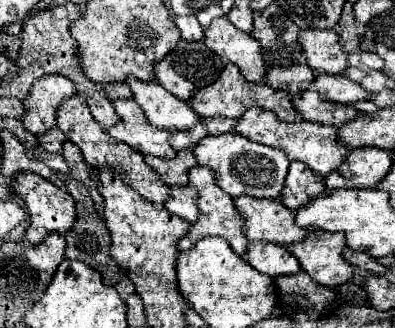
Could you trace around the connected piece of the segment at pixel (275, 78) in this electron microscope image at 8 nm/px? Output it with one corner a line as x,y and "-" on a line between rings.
295,64
287,68
269,68
265,84
275,90
285,90
289,94
301,94
315,80
313,70
307,64

